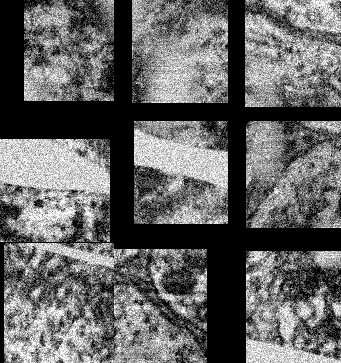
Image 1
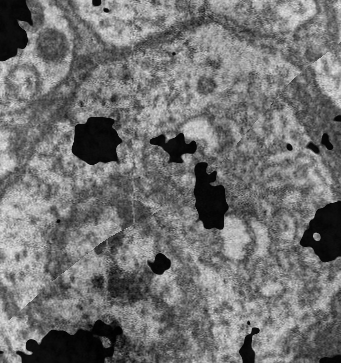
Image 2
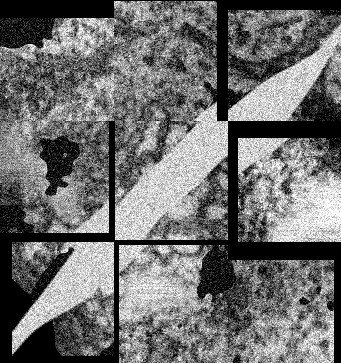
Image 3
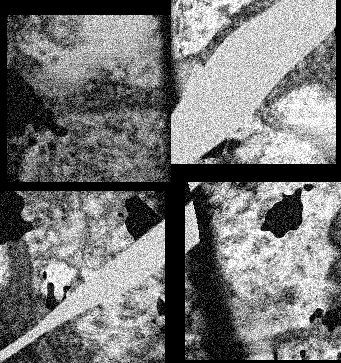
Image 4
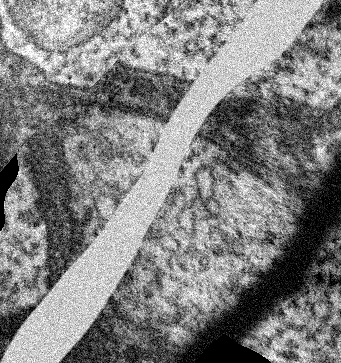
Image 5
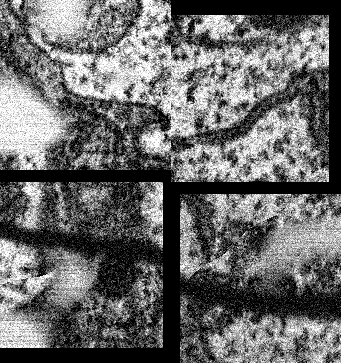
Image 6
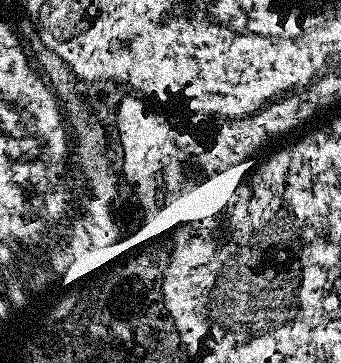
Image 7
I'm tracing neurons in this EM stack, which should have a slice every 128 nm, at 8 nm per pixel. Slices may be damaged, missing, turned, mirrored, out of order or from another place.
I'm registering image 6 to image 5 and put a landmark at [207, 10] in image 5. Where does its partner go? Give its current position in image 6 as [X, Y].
[171, 64]

